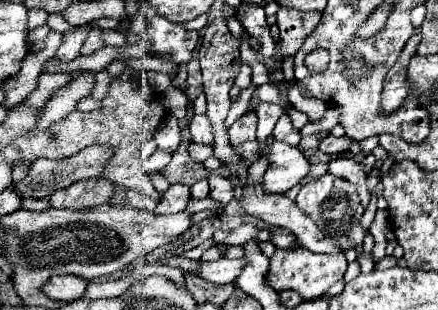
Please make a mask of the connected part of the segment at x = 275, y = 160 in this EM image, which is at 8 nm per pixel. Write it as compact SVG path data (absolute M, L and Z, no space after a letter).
M273 140L267 142L263 150L269 160L269 168L263 178L265 194L283 194L307 176L311 164L299 148Z

